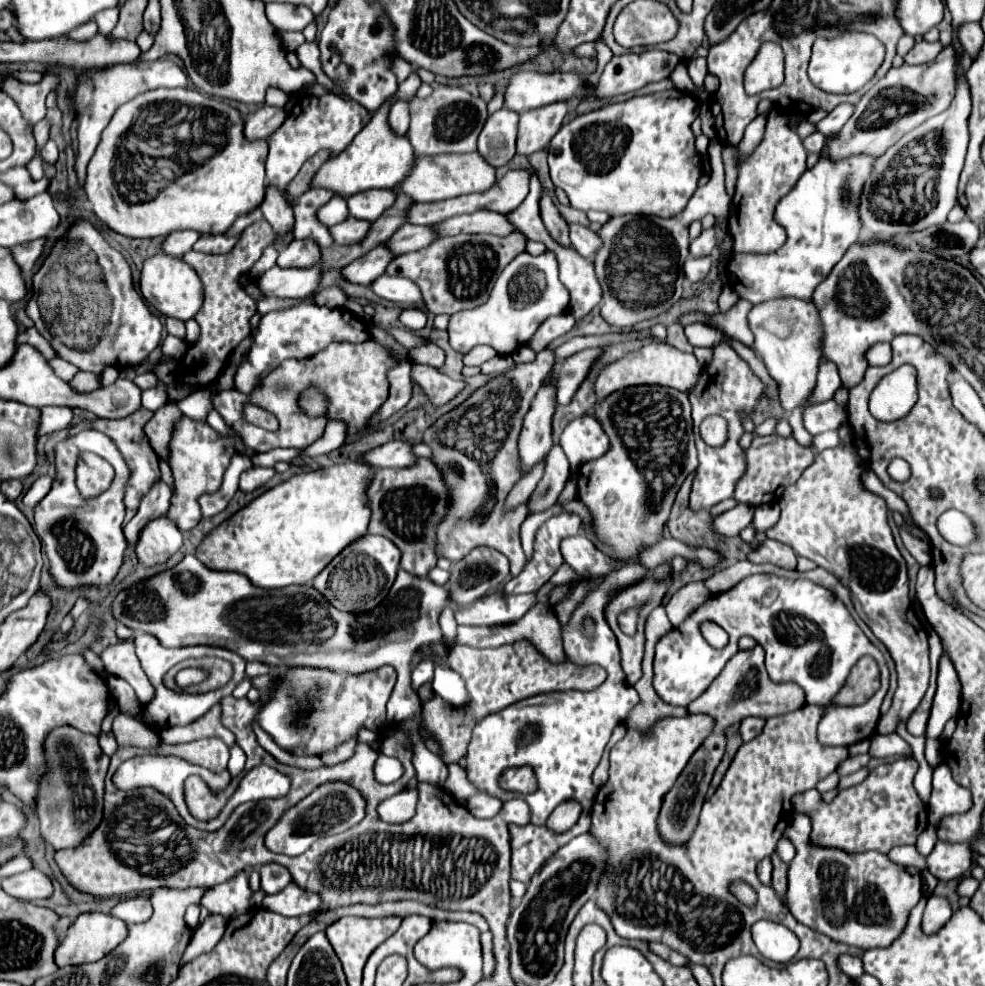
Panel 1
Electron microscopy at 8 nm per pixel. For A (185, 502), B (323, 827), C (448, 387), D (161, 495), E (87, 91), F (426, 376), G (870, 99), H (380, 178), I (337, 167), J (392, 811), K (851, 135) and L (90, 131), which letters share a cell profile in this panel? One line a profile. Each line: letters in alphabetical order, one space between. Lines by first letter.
A
B
C F
D
E L
G K
H I
J

